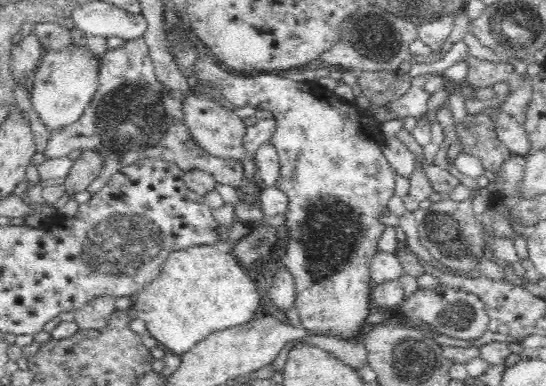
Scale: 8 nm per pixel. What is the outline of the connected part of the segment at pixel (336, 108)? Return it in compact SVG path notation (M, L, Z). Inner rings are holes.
M179 20L168 22L168 40L173 50L193 50L195 62L188 74L188 81L196 82L215 94L219 94L234 106L250 106L252 110L270 110L277 121L276 132L271 143L276 147L278 166L276 188L284 192L288 199L284 212L284 250L278 254L279 262L292 273L294 279L293 308L298 313L299 326L308 334L332 336L346 342L358 342L364 338L369 326L366 317L370 310L369 265L373 256L380 252L378 240L386 224L381 220L387 212L388 200L395 194L396 171L383 151L385 140L381 136L380 112L387 112L391 119L400 121L415 118L427 110L429 96L443 88L441 75L425 73L412 78L406 92L396 100L378 105L359 106L356 101L343 101L329 89L321 88L313 82L296 82L290 77L274 75L271 72L256 76L242 77L224 71L214 62L213 56L196 35L189 32Z

